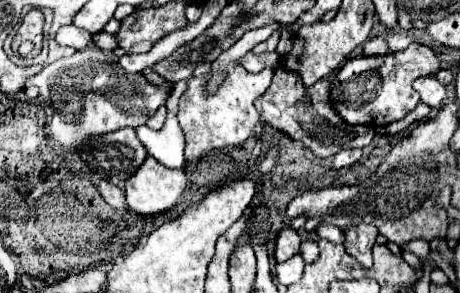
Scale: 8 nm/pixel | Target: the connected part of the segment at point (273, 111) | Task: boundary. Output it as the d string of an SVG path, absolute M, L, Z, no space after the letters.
M276 69L272 85L268 91L254 101L260 117L270 127L286 133L288 137L302 141L316 157L328 159L334 157L342 149L366 147L372 143L376 131L370 125L346 125L342 117L338 117L332 101L330 101L330 81L316 81L312 87L306 87L298 73L288 69Z

